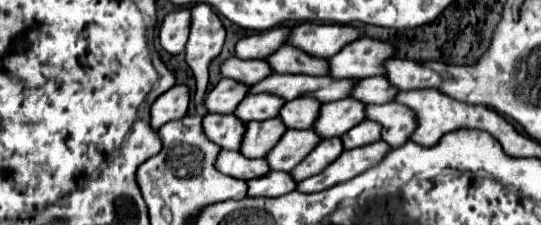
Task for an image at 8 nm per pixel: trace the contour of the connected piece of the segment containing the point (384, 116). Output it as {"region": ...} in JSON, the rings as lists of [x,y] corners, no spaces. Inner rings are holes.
{"region":[[[397,103],[367,105],[365,119],[371,119],[381,125],[381,139],[389,147],[399,147],[409,141],[409,135],[415,129],[415,117],[411,115],[411,109]]]}

